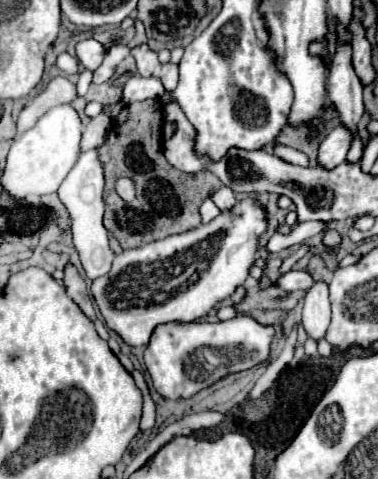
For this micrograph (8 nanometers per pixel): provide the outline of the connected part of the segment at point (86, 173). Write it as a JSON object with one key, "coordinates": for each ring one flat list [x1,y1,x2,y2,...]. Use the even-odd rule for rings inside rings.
{"coordinates":[[97,148,87,150,79,156,77,164,69,172,69,176,59,186,59,198,67,206,73,220,73,244,81,256,81,264,85,268,85,276,95,280,97,276,105,276,109,272,109,264,113,262,113,252,109,248,109,232,103,226,103,164,99,160]]}

